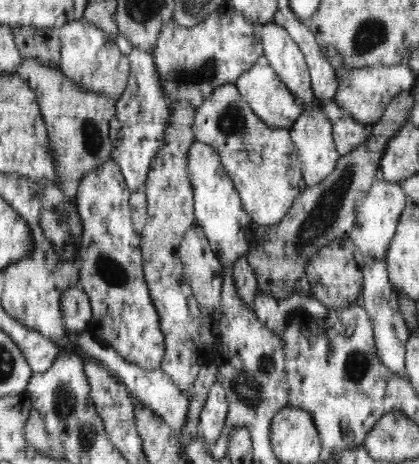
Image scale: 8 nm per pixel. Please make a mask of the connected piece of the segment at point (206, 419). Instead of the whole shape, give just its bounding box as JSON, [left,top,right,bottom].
[198,382,229,444]

